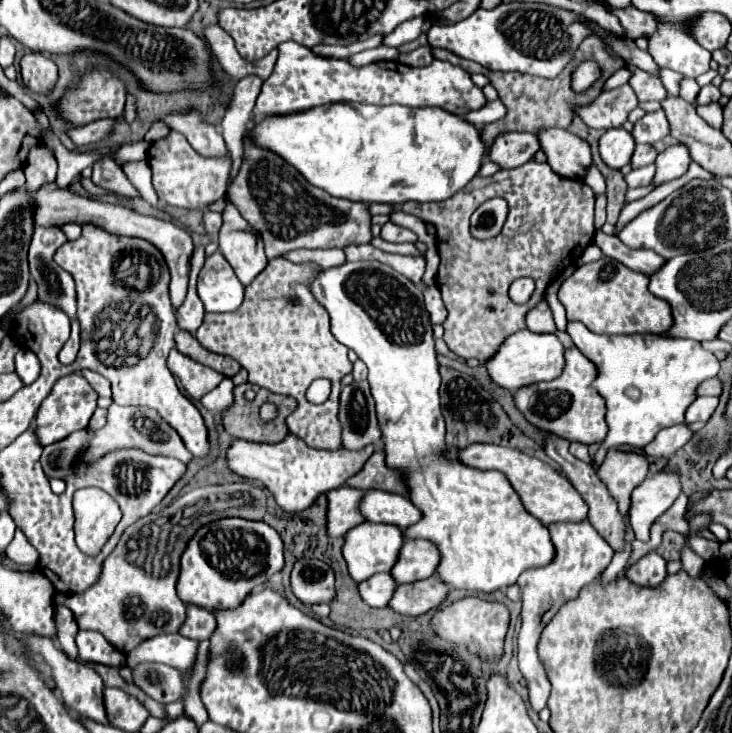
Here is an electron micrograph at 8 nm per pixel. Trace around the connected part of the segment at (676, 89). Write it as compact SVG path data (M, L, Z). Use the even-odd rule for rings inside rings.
M666 68L660 72L660 80L666 86L668 96L680 96L680 82L682 82L682 78L684 76L680 76L678 72L672 72L672 70L666 70Z

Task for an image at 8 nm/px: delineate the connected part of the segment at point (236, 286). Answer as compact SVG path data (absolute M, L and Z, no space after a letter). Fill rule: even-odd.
M220 252L206 258L198 276L198 296L206 312L234 312L242 304L244 286Z

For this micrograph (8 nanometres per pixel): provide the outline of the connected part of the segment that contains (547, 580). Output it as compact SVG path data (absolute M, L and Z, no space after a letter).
M588 520L548 524L548 530L550 530L552 544L556 548L552 562L548 566L526 570L524 574L520 574L520 580L518 580L520 594L522 594L522 630L518 636L518 662L520 662L520 672L528 682L530 706L536 712L540 712L546 706L546 700L550 694L550 680L548 680L548 674L546 674L544 666L540 664L540 658L536 652L540 634L542 634L544 626L560 610L560 606L566 600L574 598L580 592L582 584L592 582L596 578L596 574L600 570L604 570L614 556L614 550L596 532L596 528L592 528L592 524Z

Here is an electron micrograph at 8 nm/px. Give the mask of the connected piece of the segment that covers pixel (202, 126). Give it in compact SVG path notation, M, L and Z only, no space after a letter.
M196 114L164 116L162 122L166 122L168 128L182 132L200 156L208 156L208 158L226 158L228 156L228 148L226 148L226 142L220 134L220 130L206 124Z

